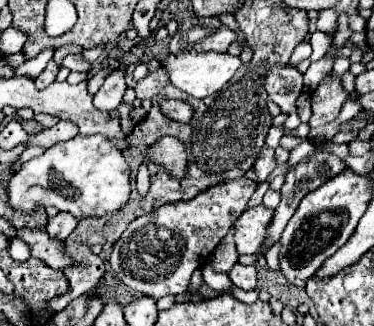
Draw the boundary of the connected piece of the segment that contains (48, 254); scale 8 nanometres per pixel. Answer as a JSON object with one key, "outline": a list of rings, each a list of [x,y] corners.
{"outline":[[[20,229],[16,233],[16,237],[28,243],[28,247],[32,251],[32,257],[44,261],[44,263],[54,269],[66,269],[66,267],[70,267],[74,263],[70,259],[70,255],[64,251],[64,243],[62,241],[54,241],[44,231]]]}

